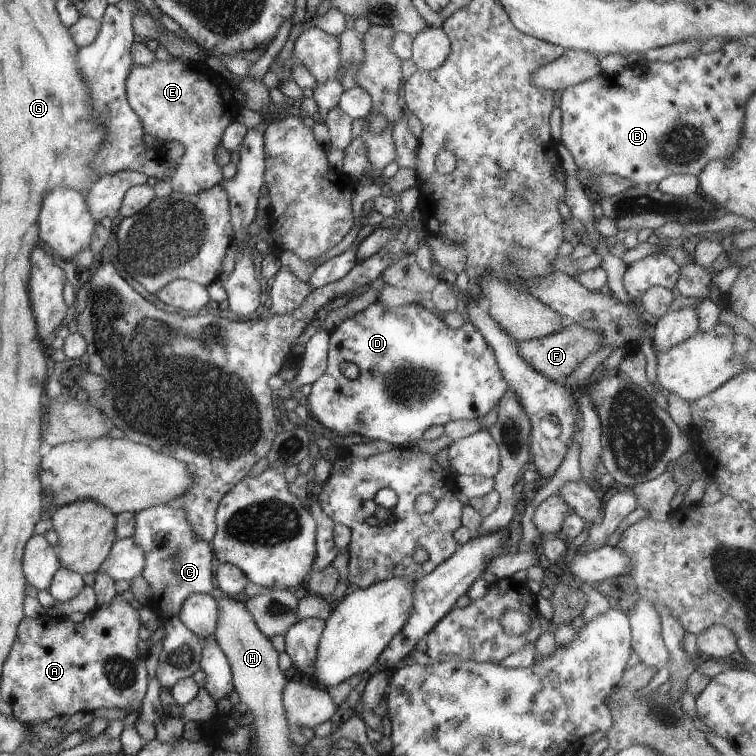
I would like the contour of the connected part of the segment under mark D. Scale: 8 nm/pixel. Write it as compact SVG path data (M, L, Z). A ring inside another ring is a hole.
M375 299L370 300L365 310L344 319L328 334L328 338L327 368L312 384L306 398L308 411L318 422L341 436L360 434L372 441L389 442L397 449L397 446L404 447L419 439L430 426L485 416L509 388L491 347L477 327L464 322L456 329L449 328L439 314L430 312L421 304L389 308ZM341 362L353 362L359 369L357 378L343 377L339 372Z

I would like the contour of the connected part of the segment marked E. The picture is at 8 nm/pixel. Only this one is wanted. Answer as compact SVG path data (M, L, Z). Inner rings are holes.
M171 56L168 61L153 59L148 65L133 65L125 77L125 88L127 102L140 118L144 133L157 136L163 142L175 140L185 149L181 158L178 158L179 164L169 181L172 190L190 195L217 185L222 177L221 168L213 159L214 148L220 144L225 127L236 118L240 110L239 104L234 100L234 89L230 83L209 68L192 66Z

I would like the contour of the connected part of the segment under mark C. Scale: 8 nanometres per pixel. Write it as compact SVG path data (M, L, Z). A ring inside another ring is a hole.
M155 505L133 514L133 540L143 549L144 567L141 576L151 588L151 596L143 606L150 608L161 620L175 616L181 603L191 593L208 593L214 588L215 565L210 543L196 537L185 520L185 510Z

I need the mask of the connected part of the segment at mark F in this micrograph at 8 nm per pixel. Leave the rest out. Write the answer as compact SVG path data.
M571 323L569 326L563 327L560 332L553 332L538 339L521 341L517 345L520 357L526 360L527 364L532 366L532 369L560 385L564 378L577 368L577 364L587 358L591 352L595 352L601 347L600 334L587 330L577 323Z

